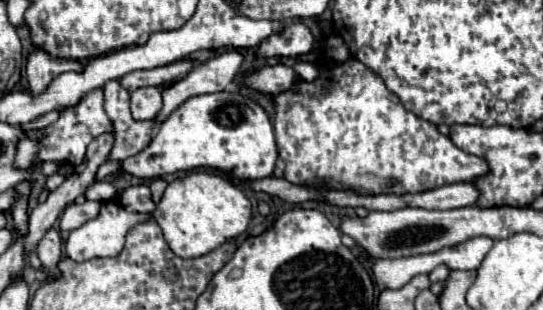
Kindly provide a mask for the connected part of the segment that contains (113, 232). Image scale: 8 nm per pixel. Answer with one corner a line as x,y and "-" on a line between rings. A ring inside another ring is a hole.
107,200
107,202
101,202
101,210
97,214
97,218
85,222
85,226
79,226
77,230
71,230
67,242
65,242
65,252
71,260
75,262
85,262
85,260
91,260
91,258
103,258
103,256
117,256
121,250
123,250
123,244
125,244
125,234
141,224
141,222
147,222
147,220
153,220
151,214
137,214
137,212
129,212
125,210
119,202
115,200

